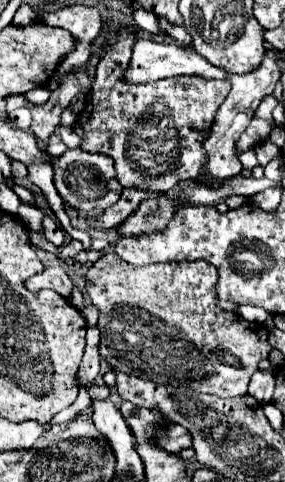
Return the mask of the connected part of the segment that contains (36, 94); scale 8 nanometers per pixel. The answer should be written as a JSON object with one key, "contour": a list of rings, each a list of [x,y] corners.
{"contour":[[[36,88],[36,90],[32,90],[32,92],[26,92],[24,96],[26,96],[26,100],[34,106],[34,104],[42,104],[42,102],[46,102],[48,96],[50,96],[50,92],[44,90],[44,88]]]}

